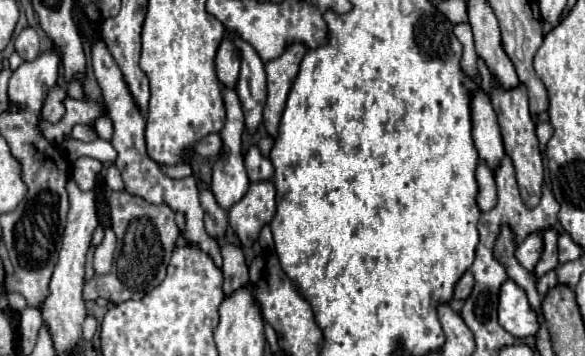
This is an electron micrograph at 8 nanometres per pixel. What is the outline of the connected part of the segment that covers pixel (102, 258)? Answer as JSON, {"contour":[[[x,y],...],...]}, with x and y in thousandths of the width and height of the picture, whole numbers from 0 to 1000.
{"contour":[[[179,640],[178,671],[171,688],[162,697],[162,764],[166,770],[183,770],[193,747],[193,719],[200,691],[200,669],[191,640]]]}

